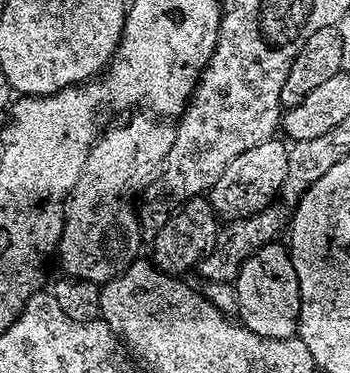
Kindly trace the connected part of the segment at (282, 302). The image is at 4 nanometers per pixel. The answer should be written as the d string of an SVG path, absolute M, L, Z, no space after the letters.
M272 241L260 247L246 261L236 279L238 287L238 313L243 326L261 338L292 338L298 329L300 288L296 268L292 268L290 251L285 245Z

